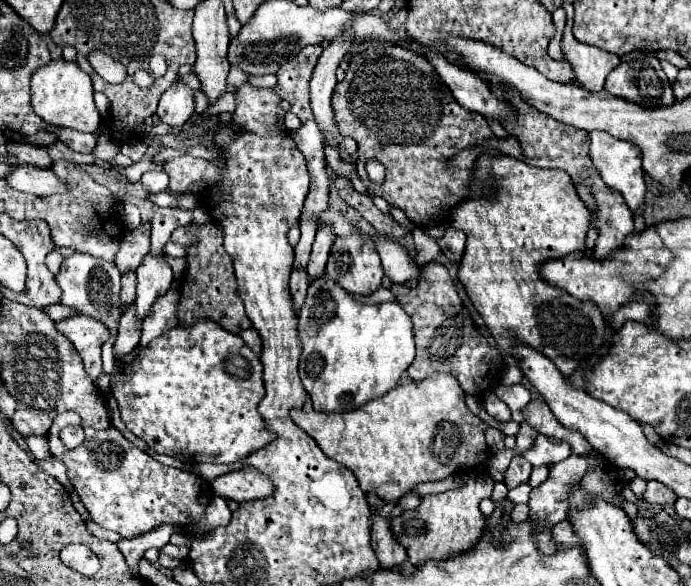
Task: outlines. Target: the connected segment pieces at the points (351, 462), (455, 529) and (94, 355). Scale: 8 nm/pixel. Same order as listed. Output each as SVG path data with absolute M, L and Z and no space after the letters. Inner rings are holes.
M435 373L435 375L431 375L431 377L427 377L427 379L423 379L423 381L411 381L411 383L407 383L407 385L399 385L399 387L395 387L395 389L391 389L387 395L383 395L383 397L379 397L379 399L373 399L371 403L367 403L367 405L363 405L363 407L359 407L359 409L355 409L355 411L349 411L349 413L319 413L319 411L291 411L291 419L297 423L297 427L301 427L309 437L313 437L315 439L315 443L321 447L321 451L327 455L327 457L331 457L331 459L335 459L335 461L339 461L341 465L345 465L347 469L351 469L355 475L357 475L357 479L359 479L359 485L361 485L361 489L365 491L365 493L375 493L375 495L379 495L379 499L383 499L385 503L397 503L405 493L409 493L415 485L419 485L419 483L425 483L425 481L439 481L439 479L445 479L445 477L449 477L449 475L453 475L453 473L457 473L457 471L467 471L469 467L475 467L475 465L487 465L487 459L489 459L489 455L491 455L491 451L489 451L489 447L487 447L487 443L485 443L485 429L487 429L487 423L485 421L481 421L477 415L473 415L471 411L469 411L469 407L465 405L465 391L459 387L459 383L457 383L457 379L453 379L453 375L445 375L445 373Z
M473 475L459 489L451 489L439 495L425 495L421 505L413 511L391 519L391 531L397 543L401 543L409 555L413 567L421 567L427 561L443 561L463 555L475 547L485 529L485 517L479 511L481 499L491 497L493 479L489 475Z
M73 315L67 317L59 323L55 323L57 331L65 337L69 337L69 341L75 345L75 349L79 351L85 369L89 371L89 377L95 381L103 369L101 369L101 345L109 339L109 329L97 321L97 319L89 319L83 315Z

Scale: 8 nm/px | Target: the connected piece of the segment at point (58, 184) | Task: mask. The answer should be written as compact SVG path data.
M29 165L13 167L13 173L7 177L7 183L13 189L19 189L19 191L31 193L31 195L39 195L39 197L65 193L69 189L53 173L53 169L41 169L41 167L29 167Z

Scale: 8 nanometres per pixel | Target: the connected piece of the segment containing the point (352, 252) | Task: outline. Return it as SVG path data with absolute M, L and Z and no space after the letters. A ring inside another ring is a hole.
M355 231L349 239L335 239L327 261L327 275L345 291L367 297L381 287L383 271L379 255L365 239L367 235L361 231Z

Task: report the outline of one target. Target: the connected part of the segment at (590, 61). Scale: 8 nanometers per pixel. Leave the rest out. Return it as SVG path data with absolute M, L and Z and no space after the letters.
M563 3L563 9L567 11L567 25L563 31L563 39L561 39L561 49L563 49L563 57L571 63L575 75L577 75L577 83L581 87L585 87L587 91L601 91L605 85L607 75L621 63L621 59L613 53L601 51L597 47L591 45L583 45L573 37L571 25L573 25L573 5L571 3Z

